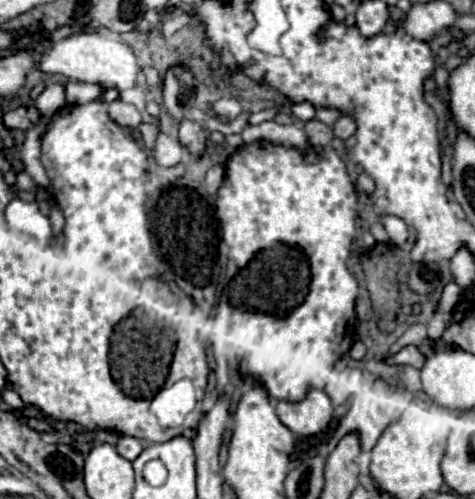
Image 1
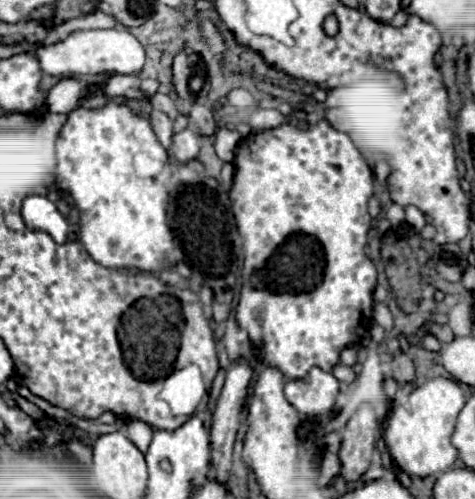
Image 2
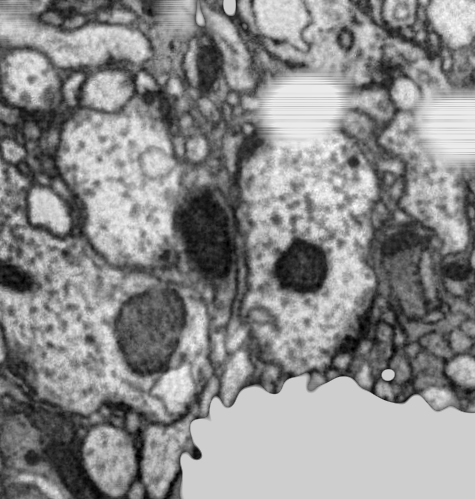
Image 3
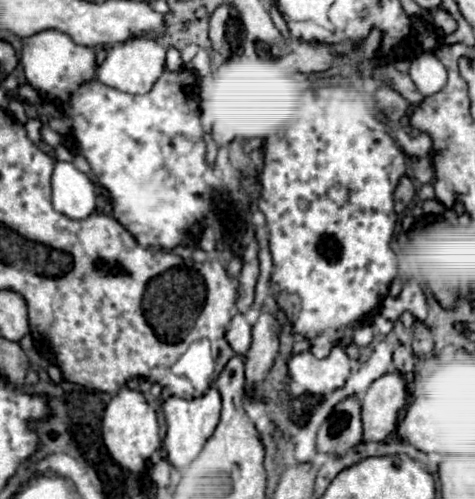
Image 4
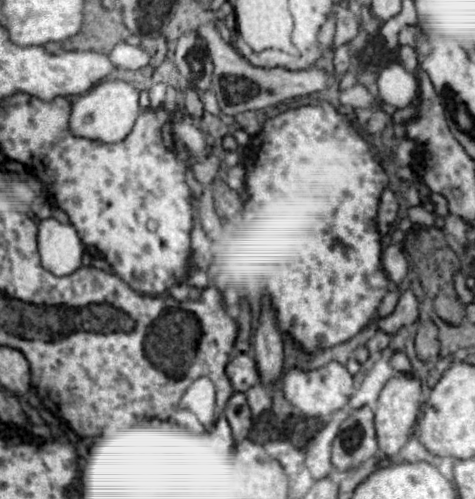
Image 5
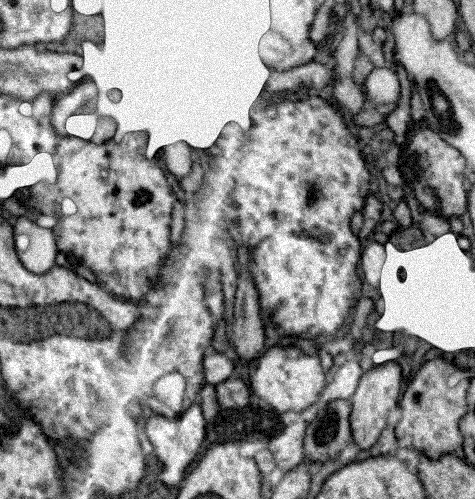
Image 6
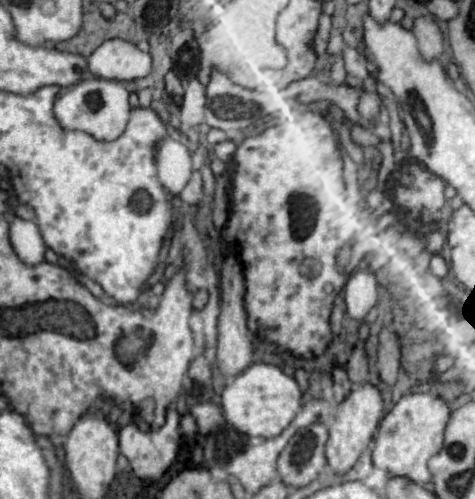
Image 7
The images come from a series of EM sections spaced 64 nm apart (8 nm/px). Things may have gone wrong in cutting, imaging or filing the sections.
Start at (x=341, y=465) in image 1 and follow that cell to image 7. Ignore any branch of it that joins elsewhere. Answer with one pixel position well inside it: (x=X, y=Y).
(x=358, y=416)

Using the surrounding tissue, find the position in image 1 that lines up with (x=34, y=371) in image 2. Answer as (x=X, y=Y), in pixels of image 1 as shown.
(x=25, y=377)

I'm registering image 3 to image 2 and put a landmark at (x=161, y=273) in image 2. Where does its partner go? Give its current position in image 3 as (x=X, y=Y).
(x=162, y=272)

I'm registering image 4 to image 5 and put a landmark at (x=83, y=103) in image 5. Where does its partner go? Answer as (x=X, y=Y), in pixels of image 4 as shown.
(x=115, y=50)

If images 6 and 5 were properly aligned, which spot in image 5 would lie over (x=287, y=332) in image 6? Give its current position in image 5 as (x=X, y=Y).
(x=311, y=334)

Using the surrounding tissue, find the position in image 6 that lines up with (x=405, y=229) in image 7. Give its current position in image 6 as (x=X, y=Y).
(x=427, y=204)

